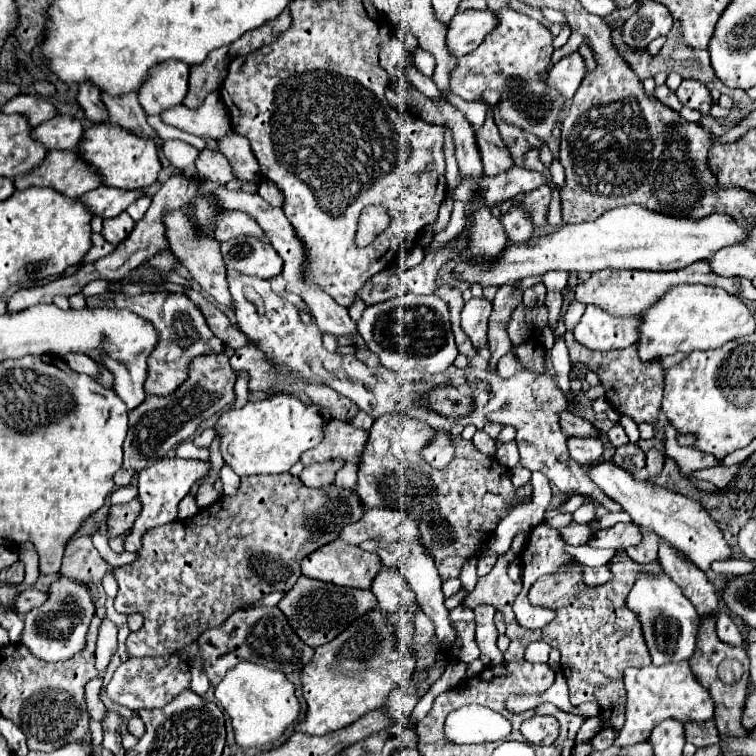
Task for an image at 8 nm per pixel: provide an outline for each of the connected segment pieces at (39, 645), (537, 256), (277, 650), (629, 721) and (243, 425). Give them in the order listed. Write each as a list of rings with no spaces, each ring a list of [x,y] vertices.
[[[61,577],[51,585],[49,599],[41,607],[35,607],[25,615],[25,631],[21,643],[29,647],[31,653],[39,659],[65,661],[83,649],[87,627],[93,615],[95,615],[95,607],[89,591],[75,579]]]
[[[625,205],[625,207],[615,207],[613,211],[607,211],[605,215],[601,215],[595,221],[579,223],[579,225],[565,225],[565,227],[557,229],[555,233],[535,237],[535,239],[531,239],[531,243],[519,243],[519,245],[507,243],[507,251],[503,251],[503,255],[499,255],[499,263],[491,263],[491,267],[487,267],[487,263],[475,263],[475,259],[461,261],[455,267],[455,273],[459,275],[459,281],[463,281],[467,285],[479,283],[481,287],[491,287],[491,285],[501,287],[509,281],[521,281],[529,275],[543,275],[551,269],[563,269],[563,271],[599,271],[599,269],[679,271],[695,261],[711,259],[711,255],[715,255],[715,251],[741,243],[741,241],[747,241],[747,237],[749,237],[747,229],[741,227],[731,215],[725,215],[725,213],[707,215],[703,219],[679,219],[679,217],[663,215],[659,211],[651,211],[647,207]]]
[[[279,607],[239,609],[221,627],[205,631],[197,643],[199,643],[197,657],[205,659],[205,671],[211,685],[217,685],[225,677],[225,671],[241,661],[251,661],[275,671],[293,673],[301,671],[303,665],[307,665],[313,659],[313,649],[291,631]]]
[[[673,663],[673,665],[649,665],[649,667],[629,667],[623,671],[623,683],[627,691],[627,703],[625,703],[625,725],[621,727],[619,735],[615,737],[613,745],[617,747],[629,747],[641,741],[647,741],[651,735],[651,729],[665,721],[665,719],[677,719],[679,723],[705,723],[713,719],[713,703],[711,695],[707,695],[707,689],[703,689],[697,679],[693,677],[689,663]]]
[[[279,393],[261,401],[249,401],[239,409],[223,411],[215,423],[221,437],[219,449],[225,465],[239,477],[259,473],[285,473],[295,465],[303,451],[313,449],[323,439],[323,425],[329,421],[329,411],[319,405],[305,405],[299,399]]]

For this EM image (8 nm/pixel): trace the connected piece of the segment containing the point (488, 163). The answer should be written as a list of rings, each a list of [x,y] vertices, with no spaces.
[[[487,105],[487,117],[485,123],[475,129],[475,139],[479,143],[479,155],[483,159],[483,173],[485,175],[499,175],[513,167],[513,159],[499,137],[497,125],[493,123],[493,111],[491,105]]]

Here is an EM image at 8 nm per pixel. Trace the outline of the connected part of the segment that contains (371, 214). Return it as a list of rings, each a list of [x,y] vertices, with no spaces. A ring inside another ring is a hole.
[[[369,205],[361,211],[359,217],[359,231],[355,235],[357,247],[367,247],[373,243],[377,235],[381,235],[389,225],[389,215],[385,207],[379,205]]]

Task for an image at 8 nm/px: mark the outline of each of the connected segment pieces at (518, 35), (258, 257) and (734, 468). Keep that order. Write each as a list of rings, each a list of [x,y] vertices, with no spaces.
[[[509,7],[495,11],[495,15],[495,29],[487,33],[479,49],[463,55],[455,65],[455,71],[451,71],[451,91],[465,101],[475,101],[485,89],[495,89],[501,93],[499,109],[507,123],[513,123],[539,139],[547,139],[551,137],[557,117],[567,107],[565,99],[561,99],[555,89],[549,89],[545,81],[539,81],[539,73],[545,71],[551,61],[553,37],[539,21]]]
[[[247,235],[221,243],[221,253],[227,269],[235,269],[245,275],[257,275],[261,279],[271,279],[279,275],[283,267],[283,261],[269,241]]]
[[[741,463],[731,465],[731,467],[709,467],[709,469],[703,469],[703,471],[695,471],[695,479],[705,479],[705,481],[715,481],[717,487],[725,487],[733,475],[737,473]]]

